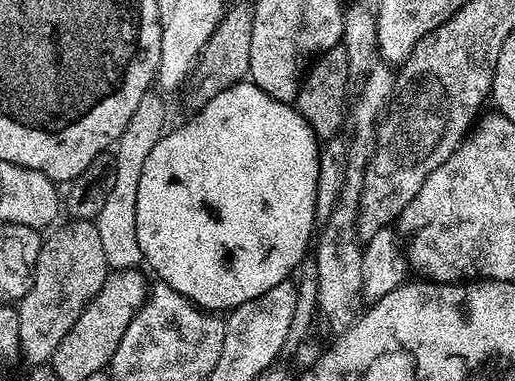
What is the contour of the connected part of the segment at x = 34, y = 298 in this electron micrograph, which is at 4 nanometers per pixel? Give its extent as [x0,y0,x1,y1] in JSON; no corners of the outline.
[17,219,111,365]

